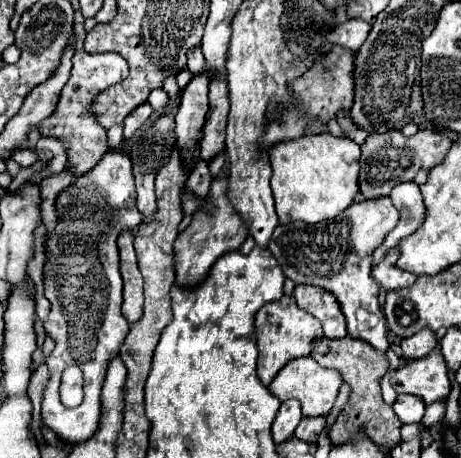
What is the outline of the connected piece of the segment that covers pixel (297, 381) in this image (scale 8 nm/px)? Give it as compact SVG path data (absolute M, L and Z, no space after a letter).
M301 356L301 358L293 358L291 362L287 362L283 366L283 370L271 382L269 390L281 402L285 402L289 398L297 398L301 402L303 416L327 416L331 412L333 404L335 404L335 398L337 398L341 382L343 380L341 380L341 374L337 370L319 366L311 356Z

